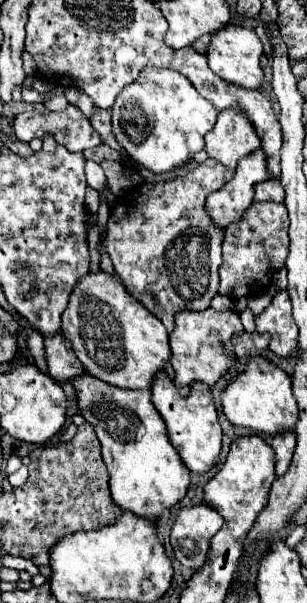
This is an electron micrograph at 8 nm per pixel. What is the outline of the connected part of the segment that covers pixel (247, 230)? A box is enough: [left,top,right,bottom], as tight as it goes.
[219,202,289,298]

